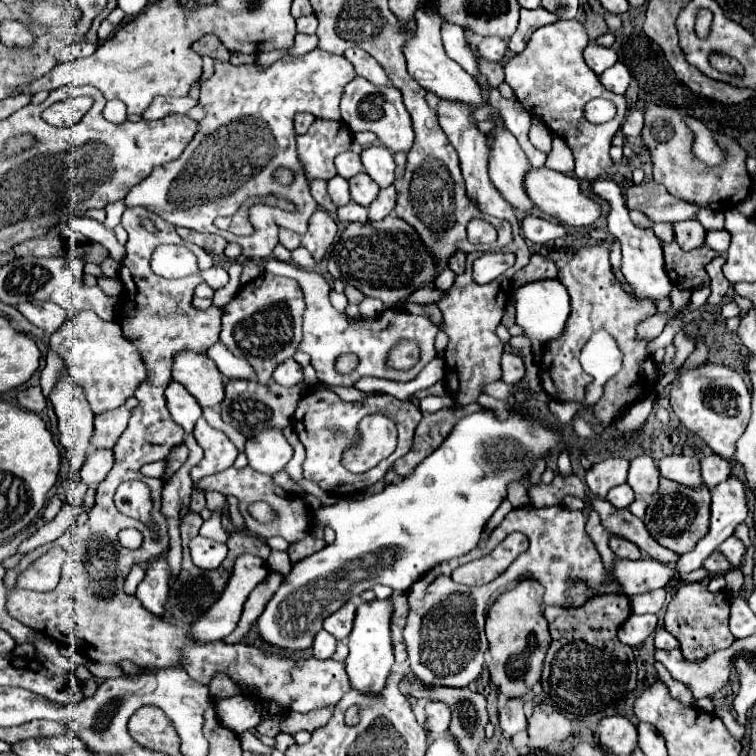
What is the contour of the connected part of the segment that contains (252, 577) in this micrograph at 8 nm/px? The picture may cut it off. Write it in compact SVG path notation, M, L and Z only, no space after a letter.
M241 554L233 566L233 572L231 572L231 578L227 580L227 586L225 590L221 592L221 598L217 598L215 604L211 604L195 622L191 622L189 626L189 634L191 638L195 638L195 642L215 642L215 640L221 640L223 636L231 634L237 624L239 624L239 618L241 618L241 612L243 612L243 604L249 596L249 592L269 574L269 566L263 558L259 556L253 556L253 554Z

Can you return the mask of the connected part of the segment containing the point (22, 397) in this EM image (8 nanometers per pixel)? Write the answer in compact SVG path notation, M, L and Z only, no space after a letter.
M39 386L21 390L21 392L17 394L17 400L19 400L19 406L21 406L21 408L31 410L31 412L41 412L41 410L45 410L45 406L47 406L45 396L41 394L41 388L39 388Z

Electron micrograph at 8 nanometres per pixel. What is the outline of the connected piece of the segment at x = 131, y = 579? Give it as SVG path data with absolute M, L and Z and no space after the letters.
M133 566L131 568L131 572L129 572L129 576L127 576L127 594L135 594L135 588L137 588L137 584L141 582L145 578L145 570L141 568L141 566Z

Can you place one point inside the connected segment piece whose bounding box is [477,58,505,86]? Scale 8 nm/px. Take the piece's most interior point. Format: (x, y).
(493, 70)

